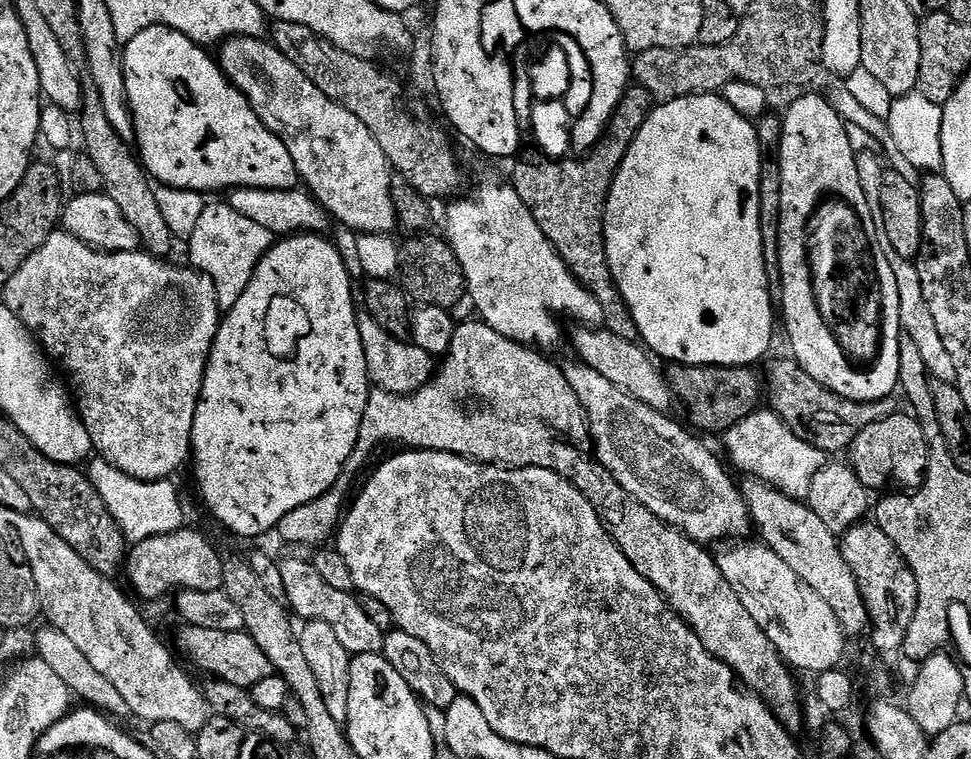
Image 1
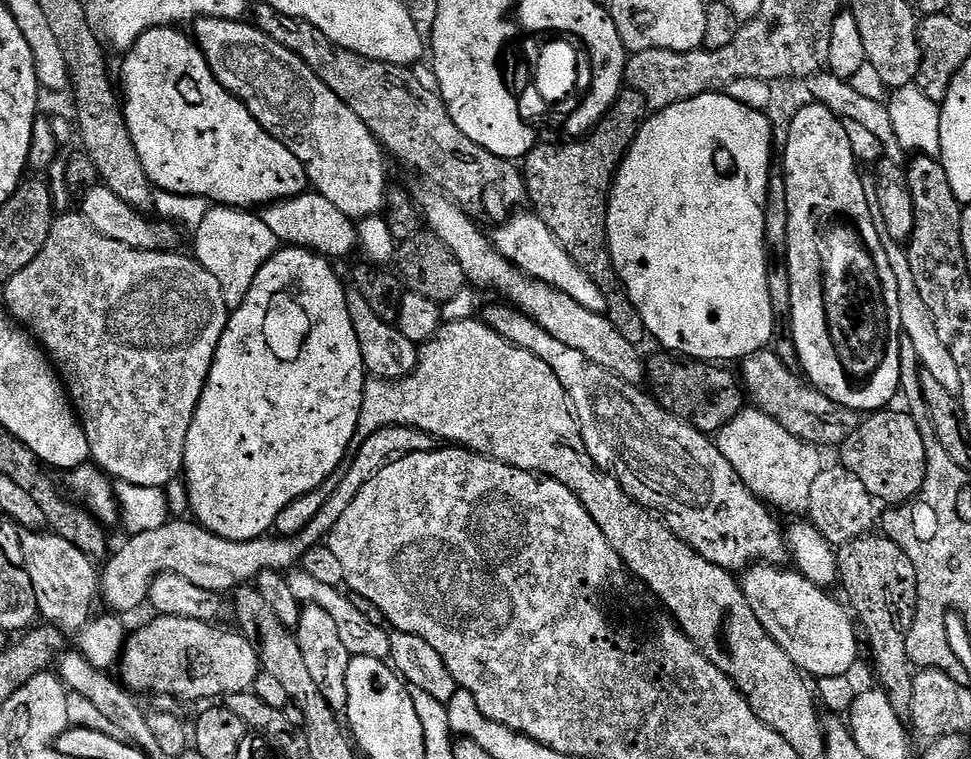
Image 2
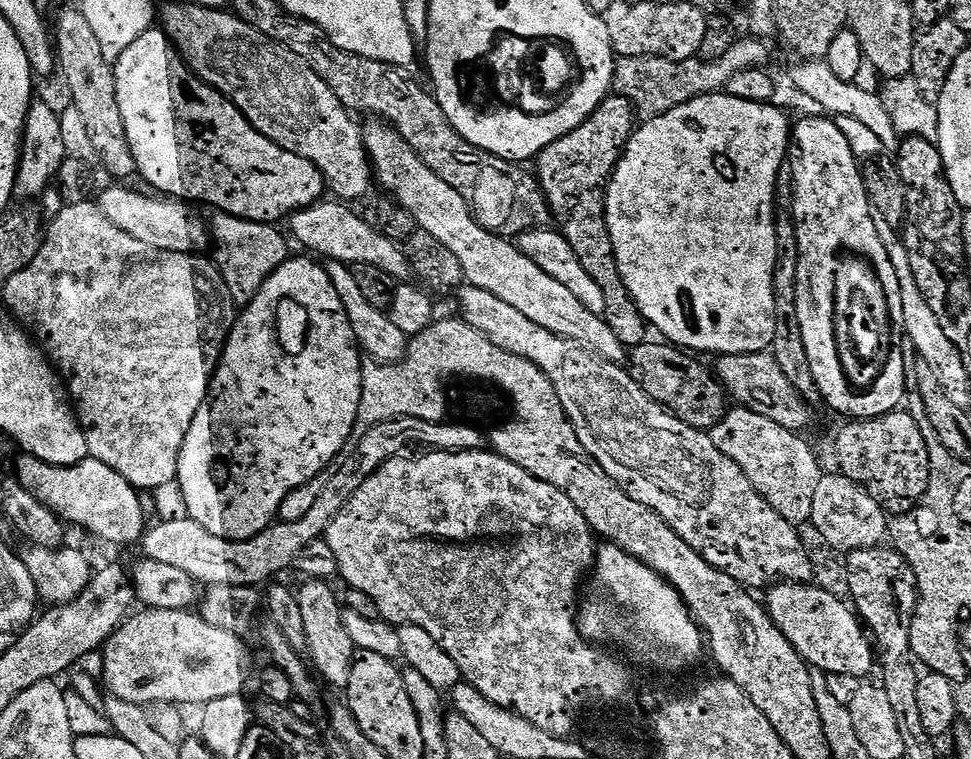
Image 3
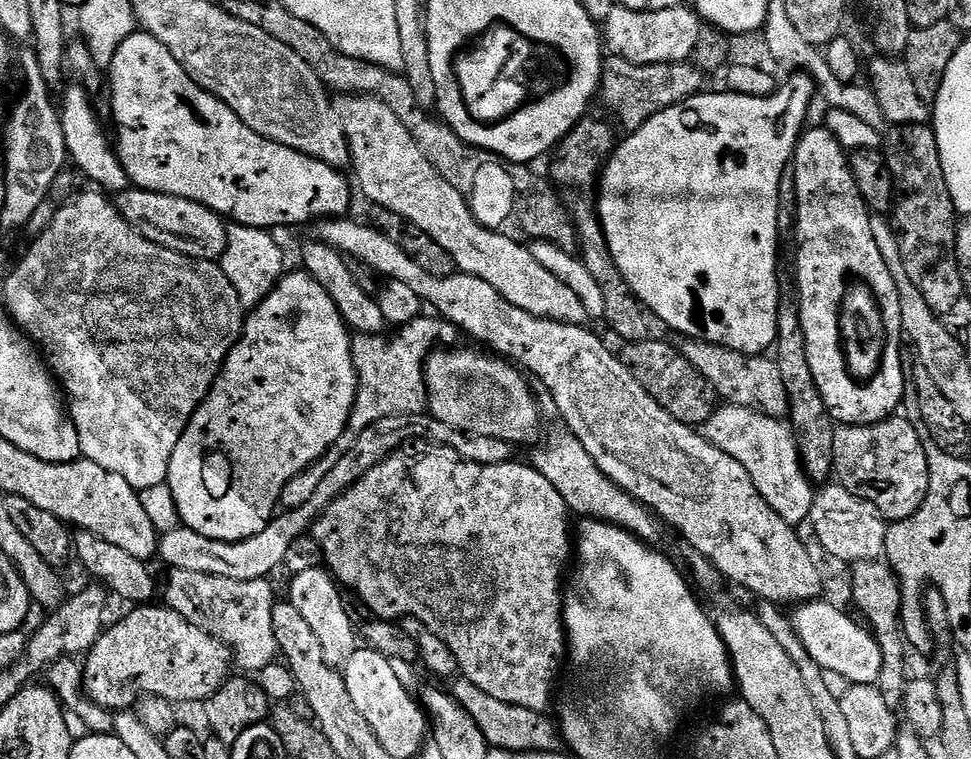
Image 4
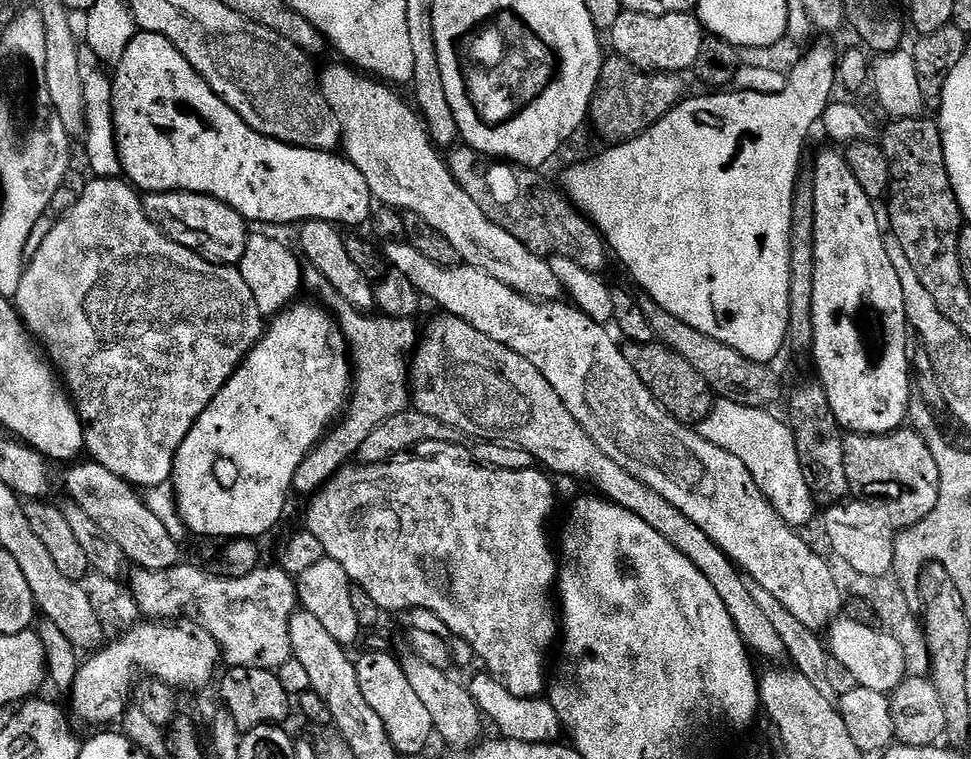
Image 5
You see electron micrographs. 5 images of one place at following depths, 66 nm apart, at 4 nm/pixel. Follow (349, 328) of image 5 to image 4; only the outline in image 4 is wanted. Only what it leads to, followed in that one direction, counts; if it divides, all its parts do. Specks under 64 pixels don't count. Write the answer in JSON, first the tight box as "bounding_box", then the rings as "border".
{"bounding_box":[280,314,458,509],"border":[[[422,314],[414,322],[403,325],[397,336],[387,340],[387,335],[357,335],[352,342],[352,357],[356,363],[356,373],[360,375],[360,389],[356,391],[356,406],[348,423],[348,431],[338,438],[338,442],[316,464],[305,472],[299,472],[284,488],[280,496],[280,504],[285,509],[301,508],[318,490],[318,486],[330,474],[330,470],[343,458],[357,436],[362,434],[374,422],[382,422],[382,418],[395,416],[418,416],[428,407],[428,386],[424,380],[424,368],[428,363],[428,355],[437,345],[452,346],[457,343],[458,329],[443,319],[431,320],[428,314]]]}

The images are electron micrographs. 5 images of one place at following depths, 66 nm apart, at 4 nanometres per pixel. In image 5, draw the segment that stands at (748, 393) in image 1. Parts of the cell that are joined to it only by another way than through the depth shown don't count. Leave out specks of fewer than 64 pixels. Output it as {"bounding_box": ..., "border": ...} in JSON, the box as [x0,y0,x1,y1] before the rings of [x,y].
{"bounding_box":[623,342,714,426],"border":[[[628,342],[623,345],[623,349],[626,362],[630,362],[630,366],[634,366],[634,374],[638,374],[638,378],[642,378],[646,390],[650,390],[653,398],[678,423],[698,426],[710,414],[714,403],[712,388],[706,382],[706,378],[702,378],[702,374],[698,374],[698,370],[694,370],[694,366],[690,366],[690,362],[686,362],[686,358],[682,358],[674,350],[664,347],[659,342],[651,344]]]}

